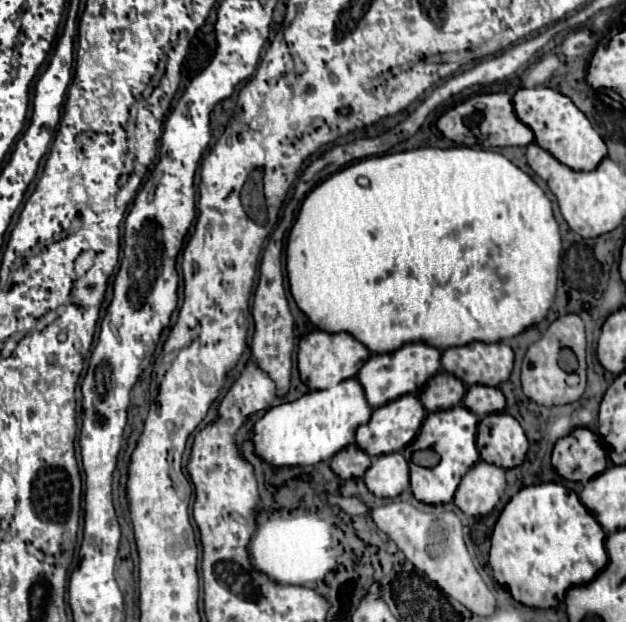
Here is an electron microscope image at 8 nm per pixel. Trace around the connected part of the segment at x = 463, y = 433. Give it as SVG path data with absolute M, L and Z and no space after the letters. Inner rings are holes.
M463 405L447 409L447 411L427 413L417 439L403 449L403 455L407 459L411 459L411 455L417 449L431 447L439 453L441 461L439 461L437 467L419 467L415 463L409 463L409 467L411 467L411 489L413 489L415 499L419 499L421 503L429 503L429 505L453 501L453 495L455 495L455 489L457 489L461 477L469 471L469 467L475 461L479 461L479 451L475 447L475 433L477 433L477 417L471 415L471 411L467 411L467 407L463 407Z

